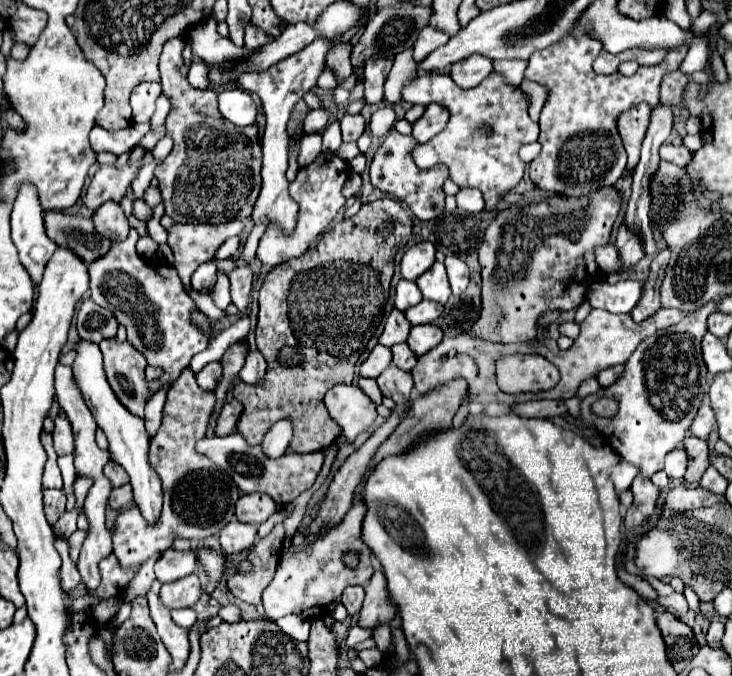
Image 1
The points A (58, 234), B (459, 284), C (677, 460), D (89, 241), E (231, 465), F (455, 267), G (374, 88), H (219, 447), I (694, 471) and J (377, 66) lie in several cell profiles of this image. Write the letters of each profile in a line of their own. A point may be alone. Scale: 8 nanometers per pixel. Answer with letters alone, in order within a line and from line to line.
A D
B F
C
E H
G J
I

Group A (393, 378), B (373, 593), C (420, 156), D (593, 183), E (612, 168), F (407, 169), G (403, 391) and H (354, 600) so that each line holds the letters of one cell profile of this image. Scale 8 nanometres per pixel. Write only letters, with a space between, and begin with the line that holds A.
A G
B
C
D E
F
H

